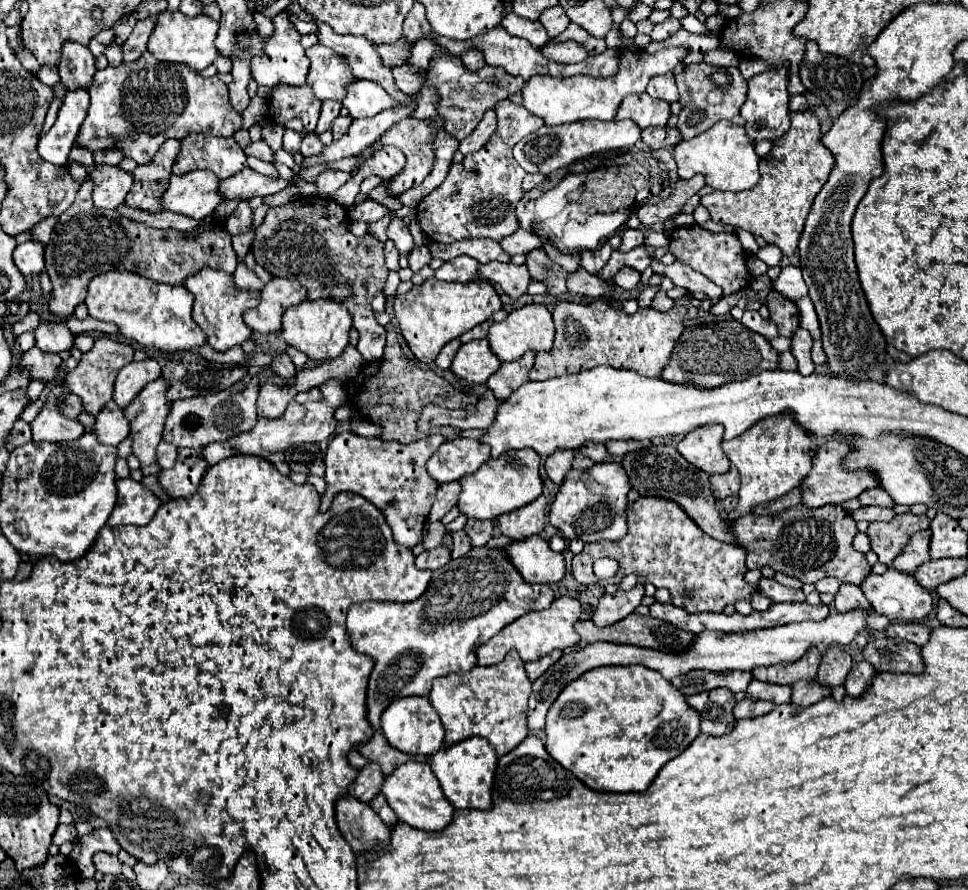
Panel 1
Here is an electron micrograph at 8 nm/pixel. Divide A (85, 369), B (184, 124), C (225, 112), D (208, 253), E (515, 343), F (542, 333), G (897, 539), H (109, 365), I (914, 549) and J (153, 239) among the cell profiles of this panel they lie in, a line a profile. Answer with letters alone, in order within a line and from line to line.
A H
B C
D J
E F
G
I

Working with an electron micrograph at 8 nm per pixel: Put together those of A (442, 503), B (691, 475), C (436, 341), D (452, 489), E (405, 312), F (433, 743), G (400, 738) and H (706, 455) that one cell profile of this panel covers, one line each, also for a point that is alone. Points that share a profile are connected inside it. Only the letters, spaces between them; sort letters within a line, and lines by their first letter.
A D
B
C E
F G
H

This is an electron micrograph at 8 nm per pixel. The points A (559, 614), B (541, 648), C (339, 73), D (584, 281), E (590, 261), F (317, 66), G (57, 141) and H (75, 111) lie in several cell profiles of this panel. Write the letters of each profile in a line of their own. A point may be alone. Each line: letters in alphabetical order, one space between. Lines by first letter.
A B
C F
D
E
G H

